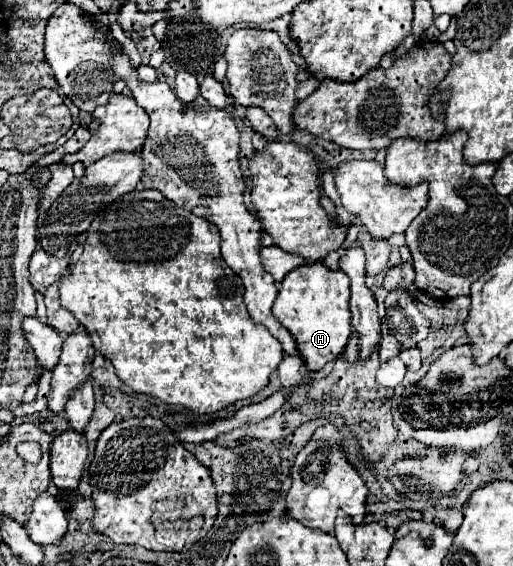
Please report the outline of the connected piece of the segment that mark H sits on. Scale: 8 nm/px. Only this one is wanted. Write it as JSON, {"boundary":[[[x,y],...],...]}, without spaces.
{"boundary":[[[320,262],[300,266],[292,270],[272,304],[272,314],[276,320],[290,330],[296,340],[296,348],[306,362],[310,372],[320,372],[328,362],[336,360],[352,334],[350,326],[350,280],[340,270],[334,272]]]}

